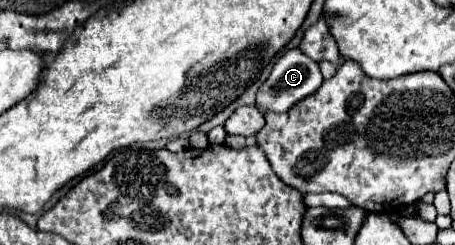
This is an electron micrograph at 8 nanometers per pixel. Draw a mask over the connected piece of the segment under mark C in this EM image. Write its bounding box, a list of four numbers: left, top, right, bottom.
[256,47,322,113]

